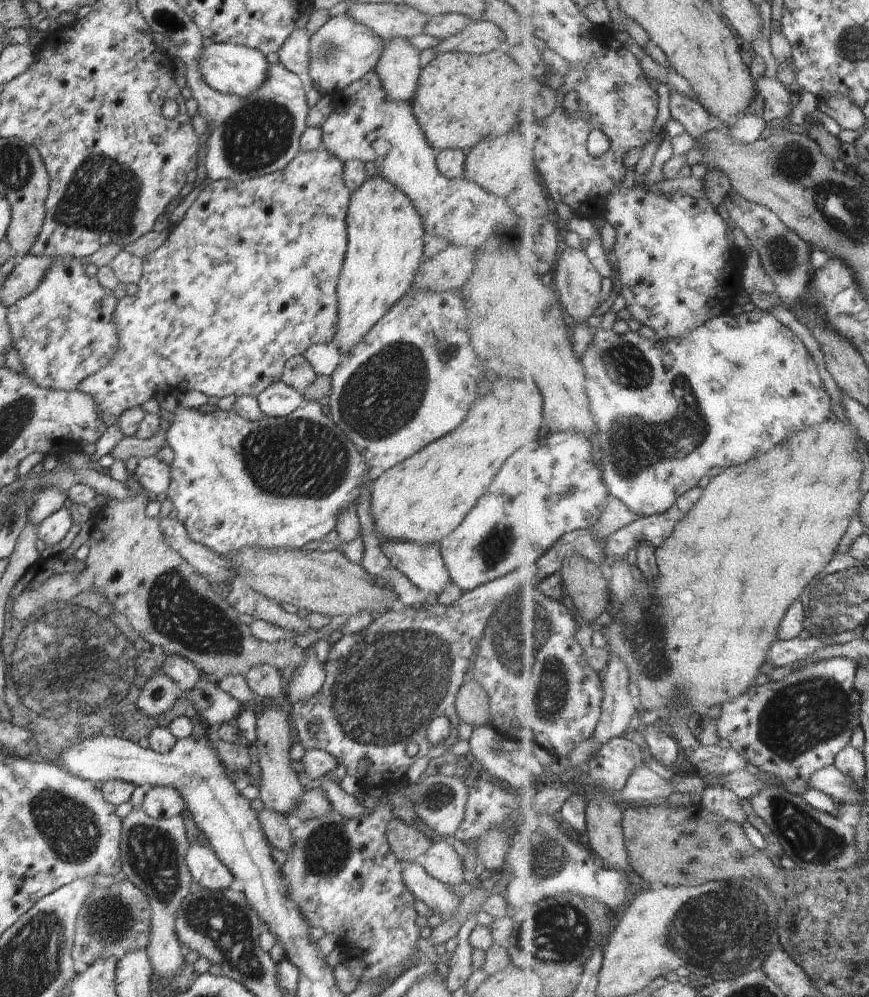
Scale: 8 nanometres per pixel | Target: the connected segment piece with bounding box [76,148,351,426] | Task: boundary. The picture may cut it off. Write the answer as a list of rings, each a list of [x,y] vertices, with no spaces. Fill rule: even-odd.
[[[325,148],[298,151],[296,156],[282,169],[241,183],[228,179],[205,182],[202,192],[191,204],[178,224],[168,230],[164,244],[143,258],[143,273],[138,292],[118,300],[115,323],[119,334],[119,345],[112,362],[98,372],[87,376],[76,389],[89,394],[99,408],[99,415],[106,426],[118,420],[119,416],[134,407],[141,407],[150,398],[162,393],[199,390],[206,396],[250,395],[257,397],[272,383],[281,380],[283,368],[289,358],[302,355],[313,344],[331,343],[338,330],[337,284],[347,249],[346,215],[351,192],[343,181],[344,163]]]

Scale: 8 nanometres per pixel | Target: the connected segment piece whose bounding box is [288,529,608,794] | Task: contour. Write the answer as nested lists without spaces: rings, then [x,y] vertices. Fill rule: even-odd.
[[[580,529],[568,533],[562,537],[534,566],[517,568],[503,577],[477,586],[474,590],[462,592],[451,605],[422,605],[421,607],[406,607],[401,611],[386,610],[378,615],[371,623],[361,631],[342,635],[328,652],[328,658],[323,663],[325,670],[324,686],[318,694],[304,702],[297,702],[288,707],[292,715],[292,722],[296,724],[300,743],[306,751],[318,749],[330,753],[337,764],[342,764],[347,774],[353,776],[363,790],[368,791],[374,787],[382,789],[386,794],[390,787],[402,783],[407,778],[408,768],[418,758],[436,758],[450,751],[458,738],[458,722],[460,722],[455,700],[464,685],[464,676],[470,666],[470,658],[474,654],[474,648],[478,646],[482,638],[484,627],[494,612],[494,609],[508,595],[514,594],[518,589],[526,587],[538,587],[541,582],[556,573],[561,572],[570,555],[576,553],[599,565],[606,560],[607,548],[597,537],[594,529]],[[446,716],[451,722],[449,737],[437,746],[432,746],[426,738],[428,724],[438,718]],[[311,720],[320,720],[322,727],[314,735],[308,730]],[[414,742],[418,744],[419,751],[415,757],[406,754],[406,746]],[[360,762],[364,762],[366,770],[360,769]]]

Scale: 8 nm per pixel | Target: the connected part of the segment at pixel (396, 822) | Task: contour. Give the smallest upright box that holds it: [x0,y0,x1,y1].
[386,813,432,863]

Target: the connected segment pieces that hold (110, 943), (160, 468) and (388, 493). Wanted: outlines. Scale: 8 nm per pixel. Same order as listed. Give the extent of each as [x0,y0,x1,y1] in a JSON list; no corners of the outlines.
[[71,880,150,968],[134,457,171,499],[370,377,547,545]]

